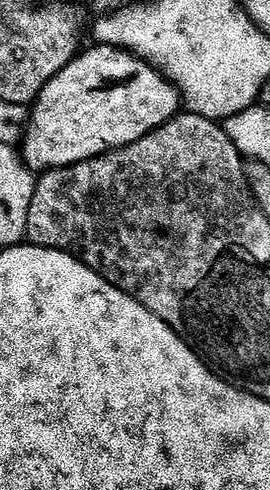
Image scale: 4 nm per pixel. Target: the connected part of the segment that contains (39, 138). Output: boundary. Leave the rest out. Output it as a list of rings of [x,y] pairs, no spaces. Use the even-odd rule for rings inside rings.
[[[94,47],[80,51],[33,102],[27,133],[21,136],[21,159],[36,174],[129,146],[180,111],[179,91],[152,64],[121,48]]]

